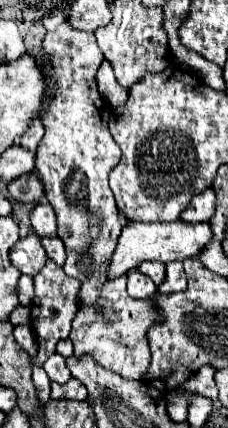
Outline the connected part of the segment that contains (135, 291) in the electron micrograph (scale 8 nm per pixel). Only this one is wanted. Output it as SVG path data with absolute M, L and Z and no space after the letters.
M138 271L128 273L128 295L134 299L148 299L156 291L156 285L146 277L140 275Z

